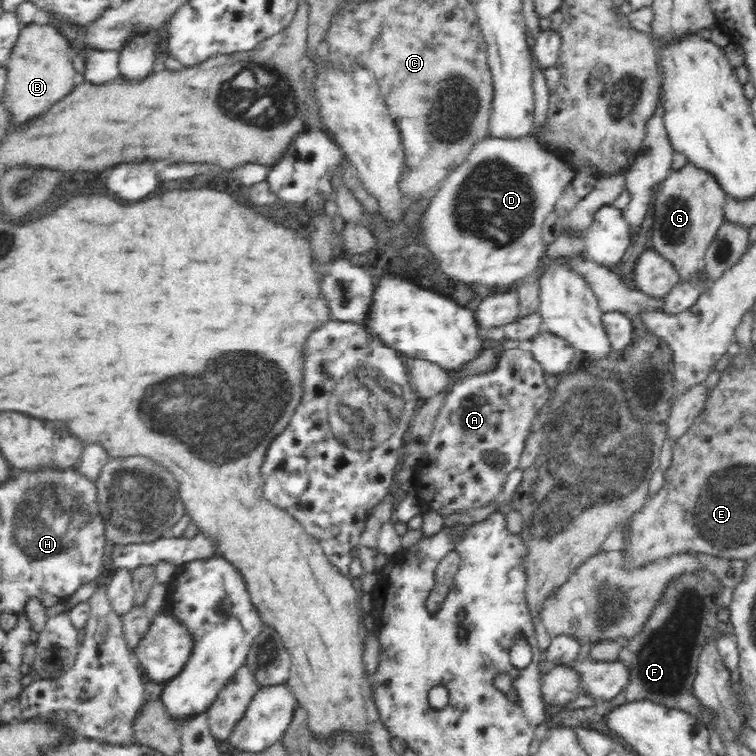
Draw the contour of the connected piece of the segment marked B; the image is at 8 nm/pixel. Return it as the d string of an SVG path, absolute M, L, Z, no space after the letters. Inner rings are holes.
M33 22L24 24L11 58L6 62L8 84L2 98L14 117L12 128L45 114L56 102L72 92L80 81L73 64L74 57L72 41L66 41L66 37L54 27Z

